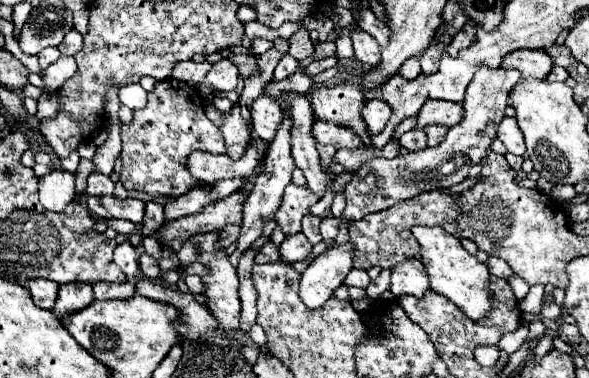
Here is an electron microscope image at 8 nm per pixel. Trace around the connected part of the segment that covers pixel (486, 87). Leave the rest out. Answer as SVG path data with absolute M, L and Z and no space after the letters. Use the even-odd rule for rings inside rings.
M480 68L466 88L466 96L462 104L464 116L460 124L448 130L446 140L440 146L424 148L420 152L398 154L392 160L372 158L360 168L358 174L354 174L354 178L350 180L344 192L346 220L348 222L360 220L366 214L390 208L400 200L410 200L420 192L430 192L438 188L448 188L452 184L460 184L466 178L470 166L484 164L484 158L490 152L490 144L496 136L496 128L504 118L504 108L508 106L508 92L518 80L520 80L520 72L516 72L514 68L510 70Z

